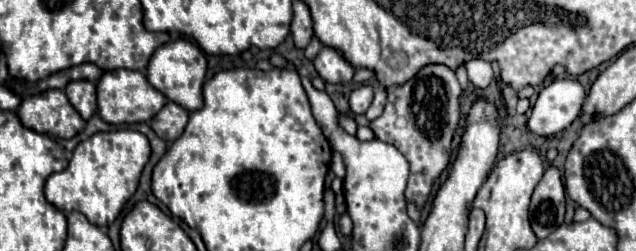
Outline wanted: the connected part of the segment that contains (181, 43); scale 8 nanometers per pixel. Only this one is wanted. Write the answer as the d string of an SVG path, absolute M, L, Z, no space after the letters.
M176 38L170 40L166 44L162 44L160 48L156 48L156 52L150 58L148 64L148 80L150 84L160 90L168 100L180 104L182 108L188 108L190 112L200 108L200 84L204 84L204 76L206 76L206 58L204 52L198 48L196 42L188 40L188 38Z

